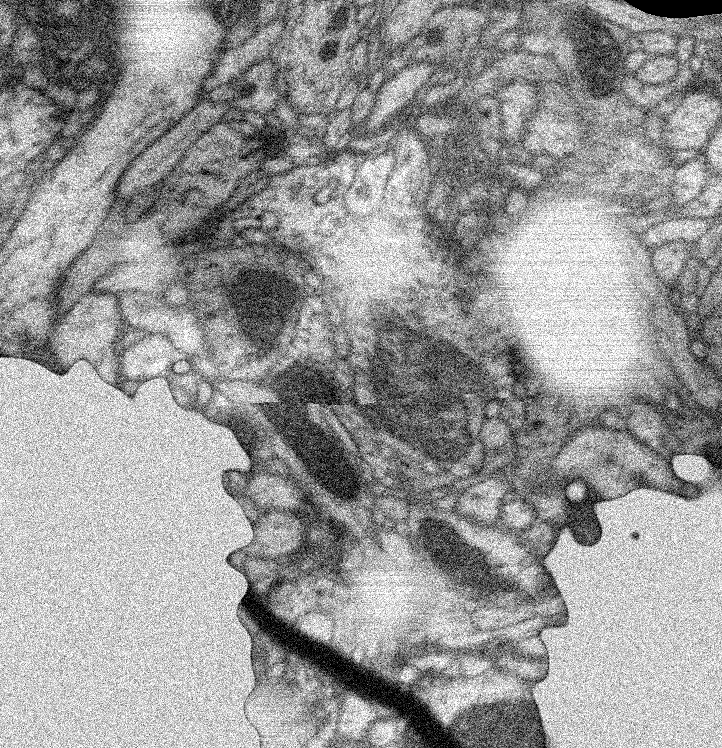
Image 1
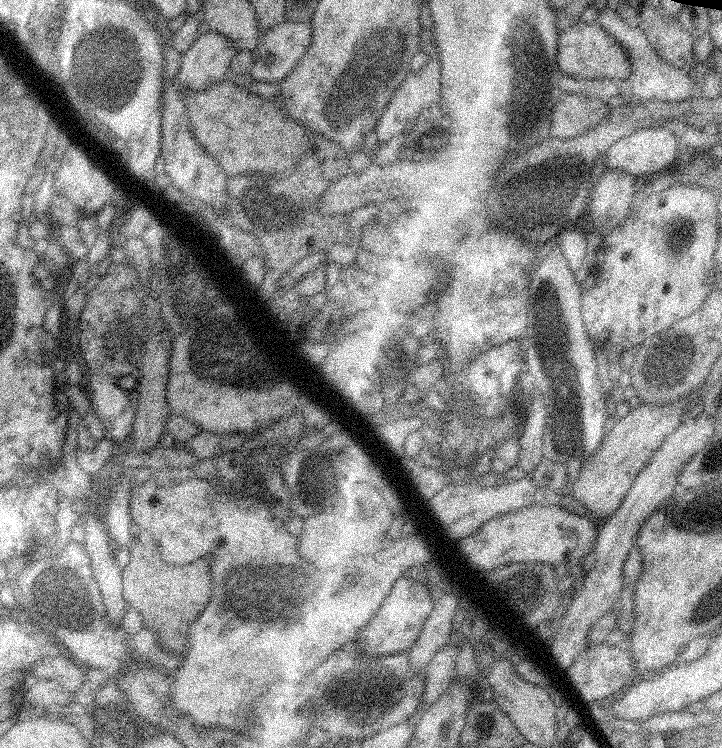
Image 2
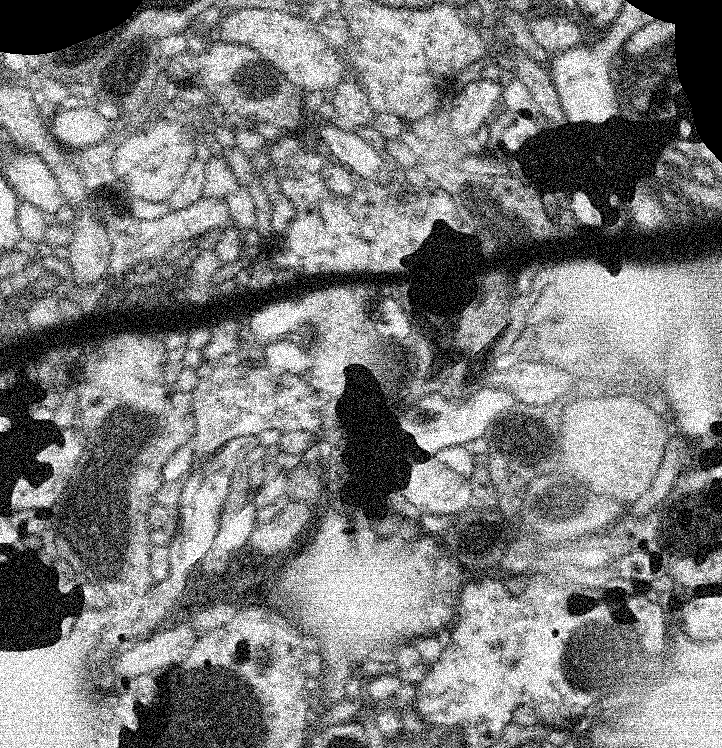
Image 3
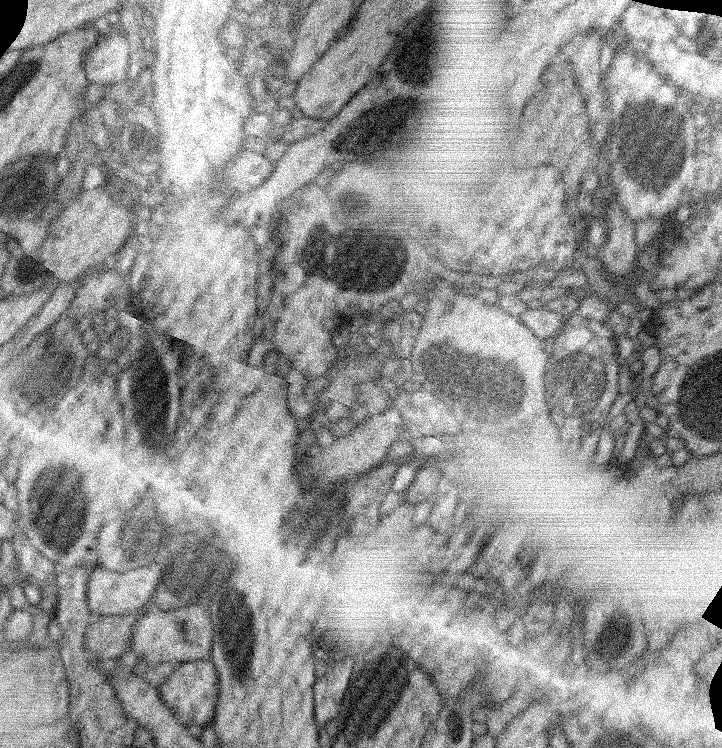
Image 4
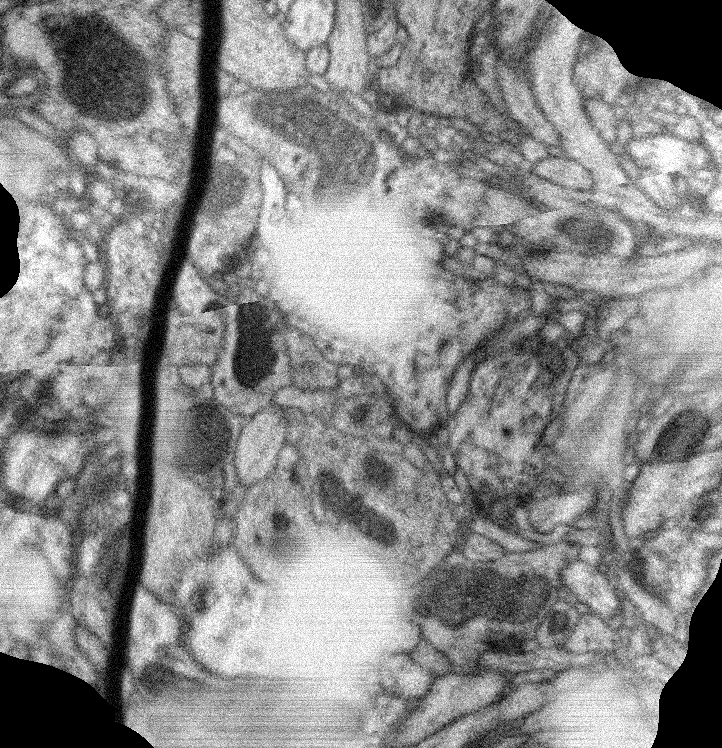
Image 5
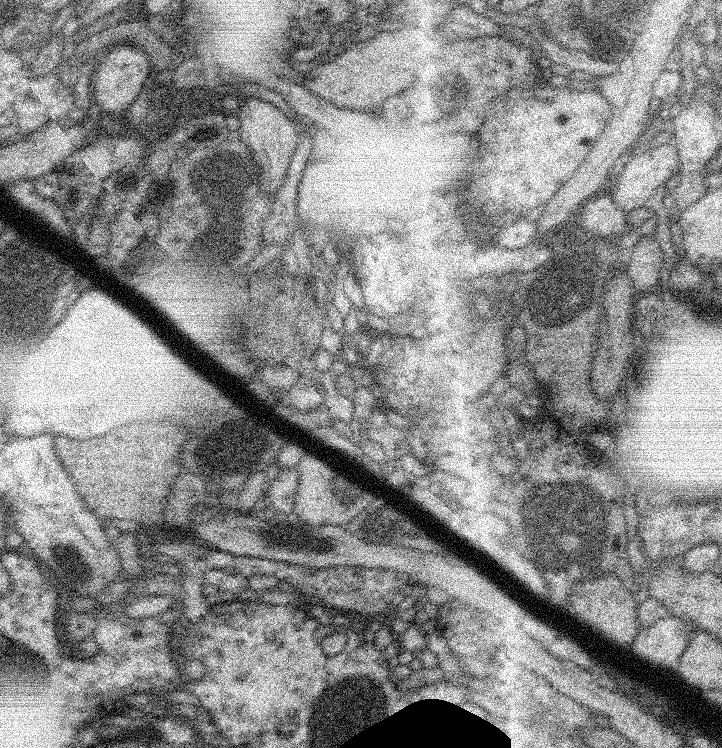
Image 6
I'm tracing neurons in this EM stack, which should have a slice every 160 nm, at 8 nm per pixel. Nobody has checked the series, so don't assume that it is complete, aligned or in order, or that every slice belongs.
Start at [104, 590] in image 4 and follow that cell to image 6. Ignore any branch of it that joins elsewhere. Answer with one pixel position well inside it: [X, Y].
[640, 176]

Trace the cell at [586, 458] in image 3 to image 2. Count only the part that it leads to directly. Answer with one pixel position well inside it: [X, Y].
[169, 597]

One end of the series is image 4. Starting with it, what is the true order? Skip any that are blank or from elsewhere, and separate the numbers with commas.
4, 2, 6, 5, 3, 1

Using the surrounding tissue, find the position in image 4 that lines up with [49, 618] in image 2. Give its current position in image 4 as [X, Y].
[662, 109]

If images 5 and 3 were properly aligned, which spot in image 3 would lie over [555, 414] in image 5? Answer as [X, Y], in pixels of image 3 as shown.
[301, 220]

